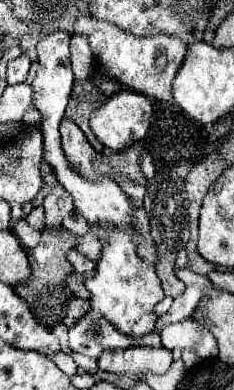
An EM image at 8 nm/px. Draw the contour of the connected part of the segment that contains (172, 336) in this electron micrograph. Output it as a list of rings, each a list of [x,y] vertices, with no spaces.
[[[189,317],[184,321],[170,324],[161,331],[162,345],[173,350],[174,348],[189,348],[196,352],[202,358],[216,358],[218,355],[217,341],[212,334],[209,334],[207,328]]]

